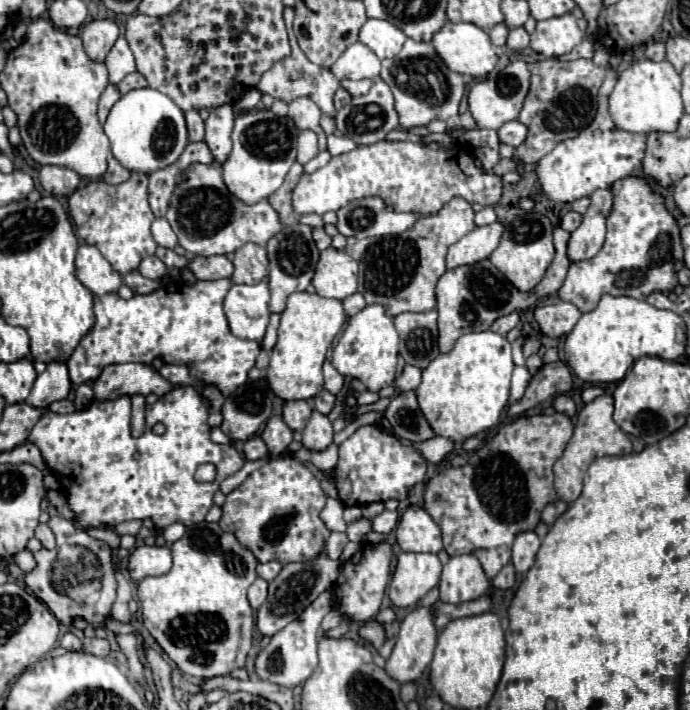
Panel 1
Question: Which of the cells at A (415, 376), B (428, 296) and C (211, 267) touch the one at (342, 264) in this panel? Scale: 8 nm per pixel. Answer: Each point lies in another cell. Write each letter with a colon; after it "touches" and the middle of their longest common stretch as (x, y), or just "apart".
A: apart
B: touches (349, 256)
C: apart

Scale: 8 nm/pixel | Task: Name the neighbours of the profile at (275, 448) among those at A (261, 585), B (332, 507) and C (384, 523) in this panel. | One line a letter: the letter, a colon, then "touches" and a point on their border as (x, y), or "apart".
A: apart
B: apart
C: apart

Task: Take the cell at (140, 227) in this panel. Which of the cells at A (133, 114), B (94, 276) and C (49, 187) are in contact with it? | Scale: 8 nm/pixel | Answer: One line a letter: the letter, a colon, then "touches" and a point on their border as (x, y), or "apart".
A: touches (141, 171)
B: touches (103, 257)
C: touches (75, 190)

